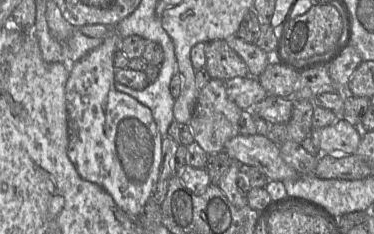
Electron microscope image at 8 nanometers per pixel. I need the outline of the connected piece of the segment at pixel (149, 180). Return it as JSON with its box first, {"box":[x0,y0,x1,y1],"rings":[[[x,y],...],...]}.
{"box":[65,28,163,218],"rings":[[[110,28],[99,46],[77,62],[69,64],[70,73],[65,86],[69,132],[68,156],[81,178],[101,186],[121,210],[133,218],[138,218],[159,180],[163,137],[150,109],[115,88],[116,69],[113,58],[115,52],[121,50],[122,40],[123,38]]]}

